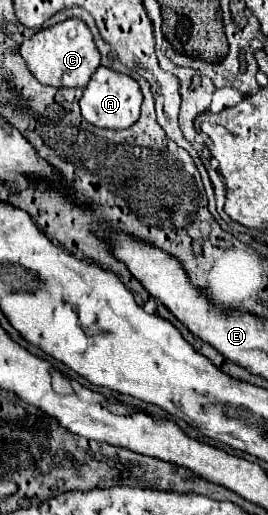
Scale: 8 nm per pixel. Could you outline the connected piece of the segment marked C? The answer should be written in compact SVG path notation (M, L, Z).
M76 18L54 24L46 30L38 30L34 36L22 42L20 54L34 74L34 78L46 86L54 88L84 88L100 66L100 54L88 26Z

